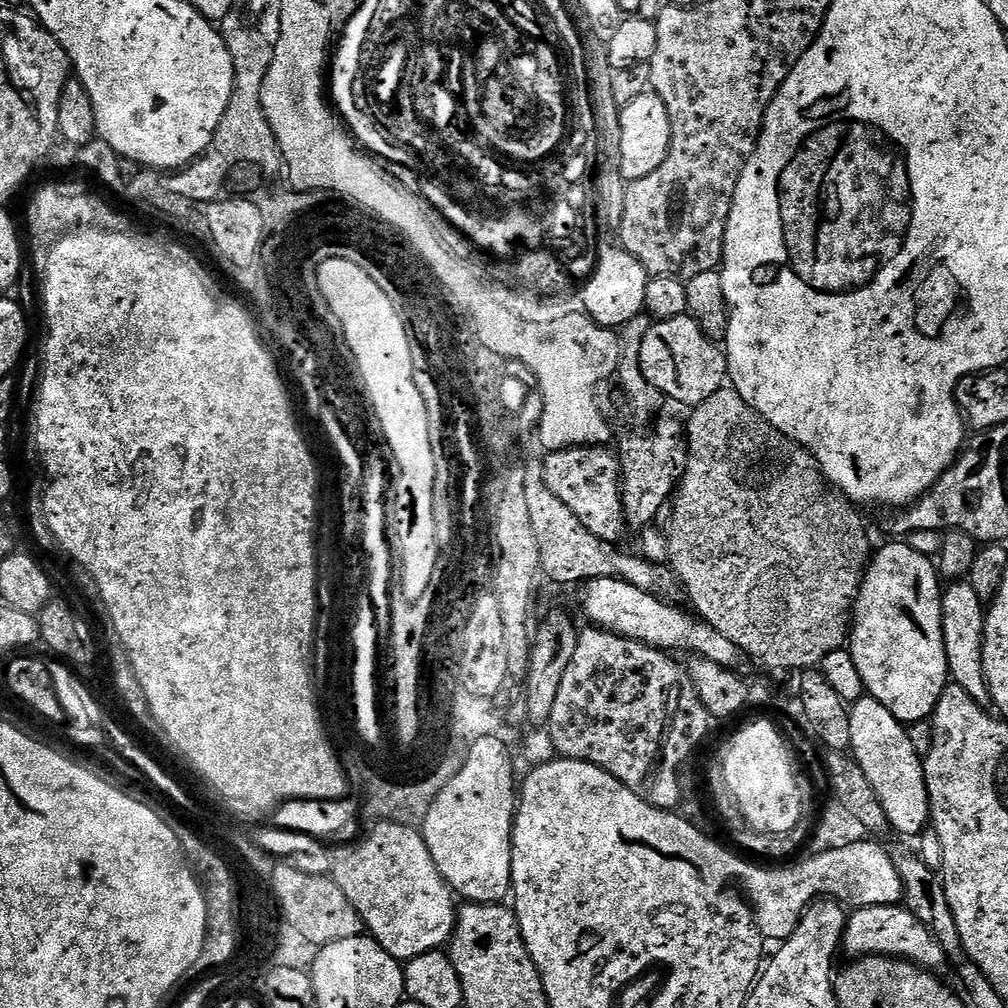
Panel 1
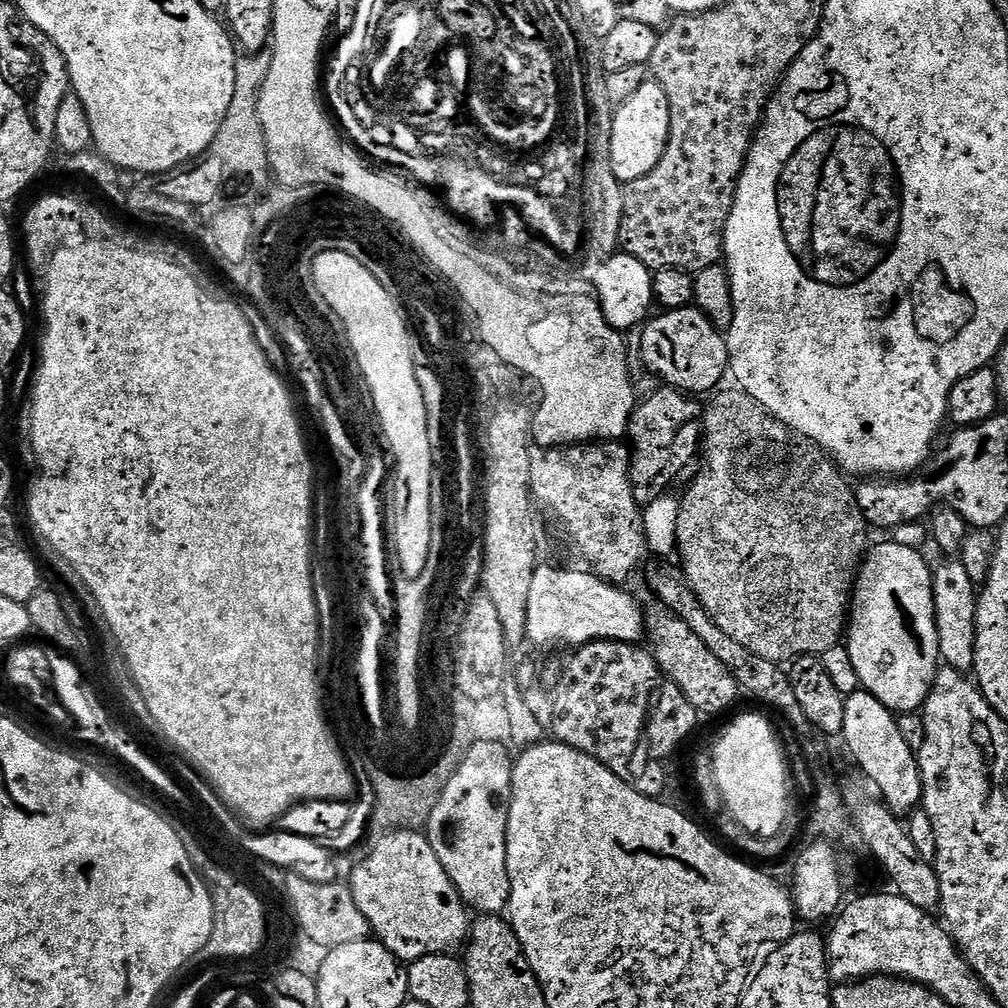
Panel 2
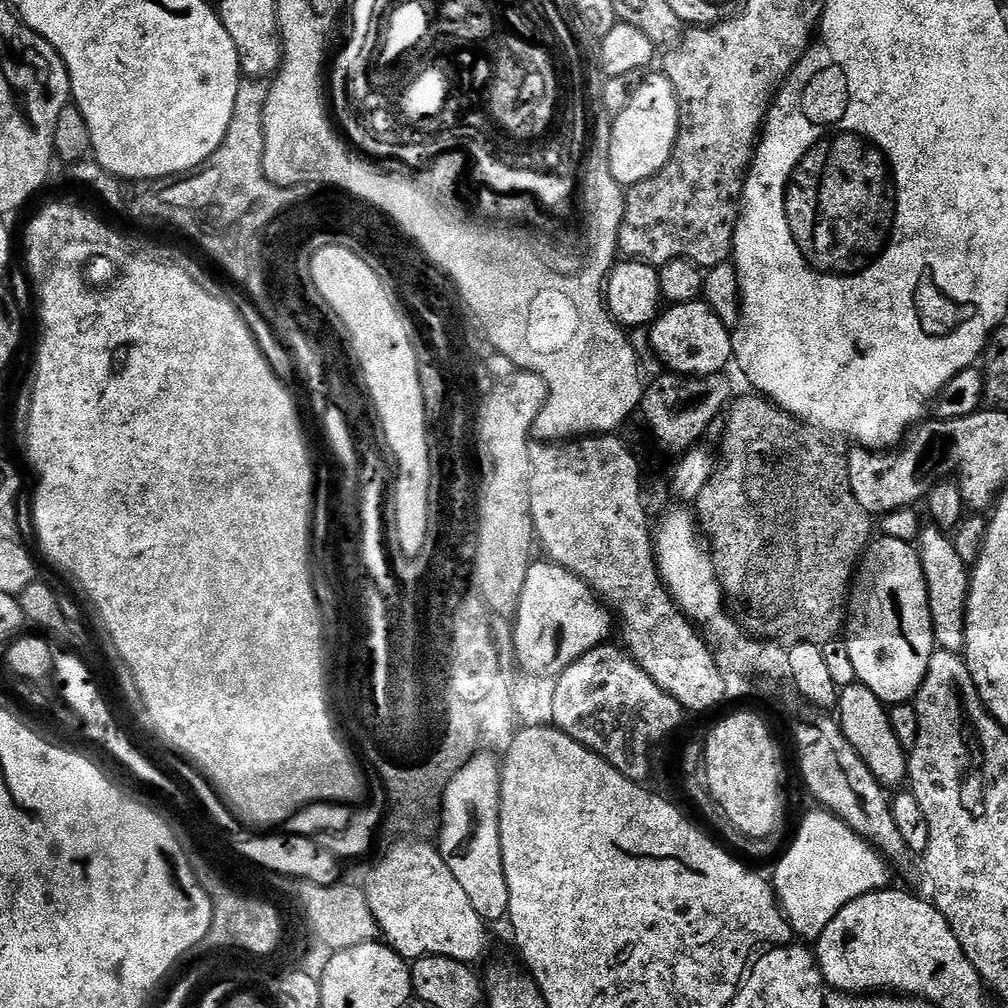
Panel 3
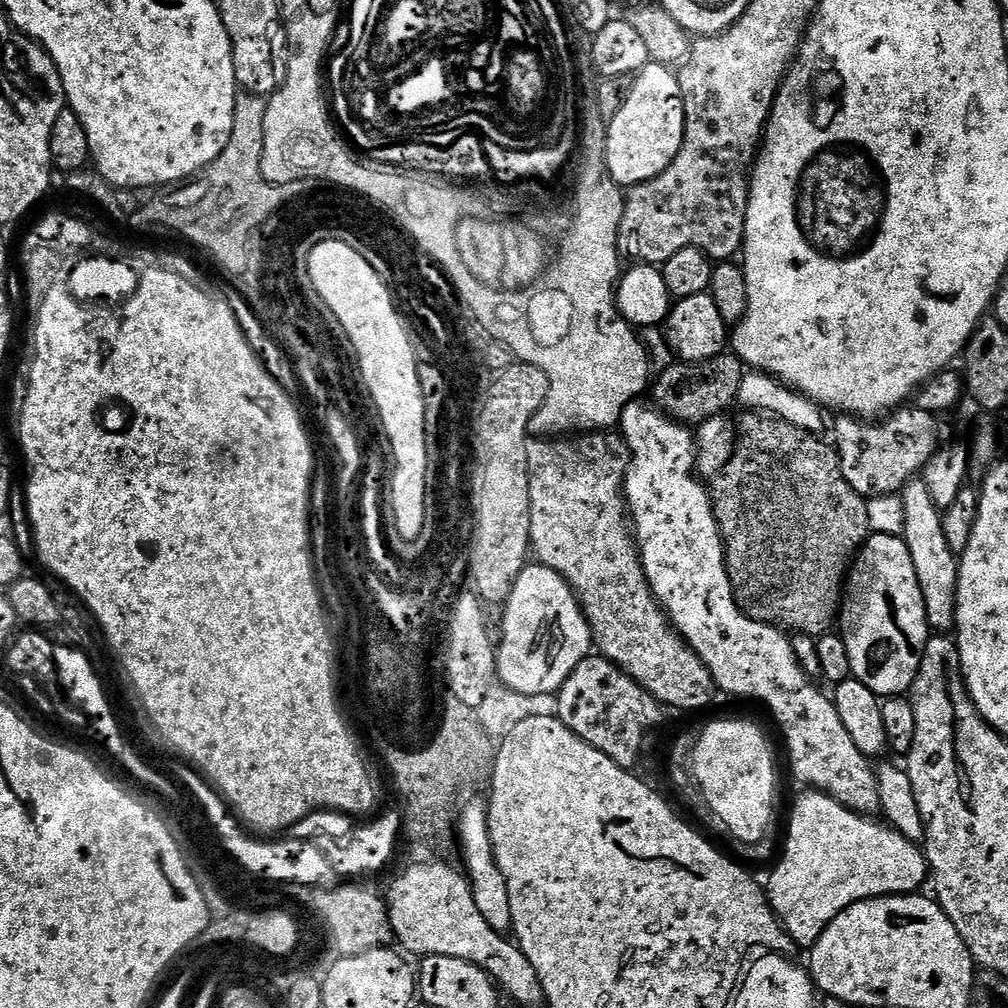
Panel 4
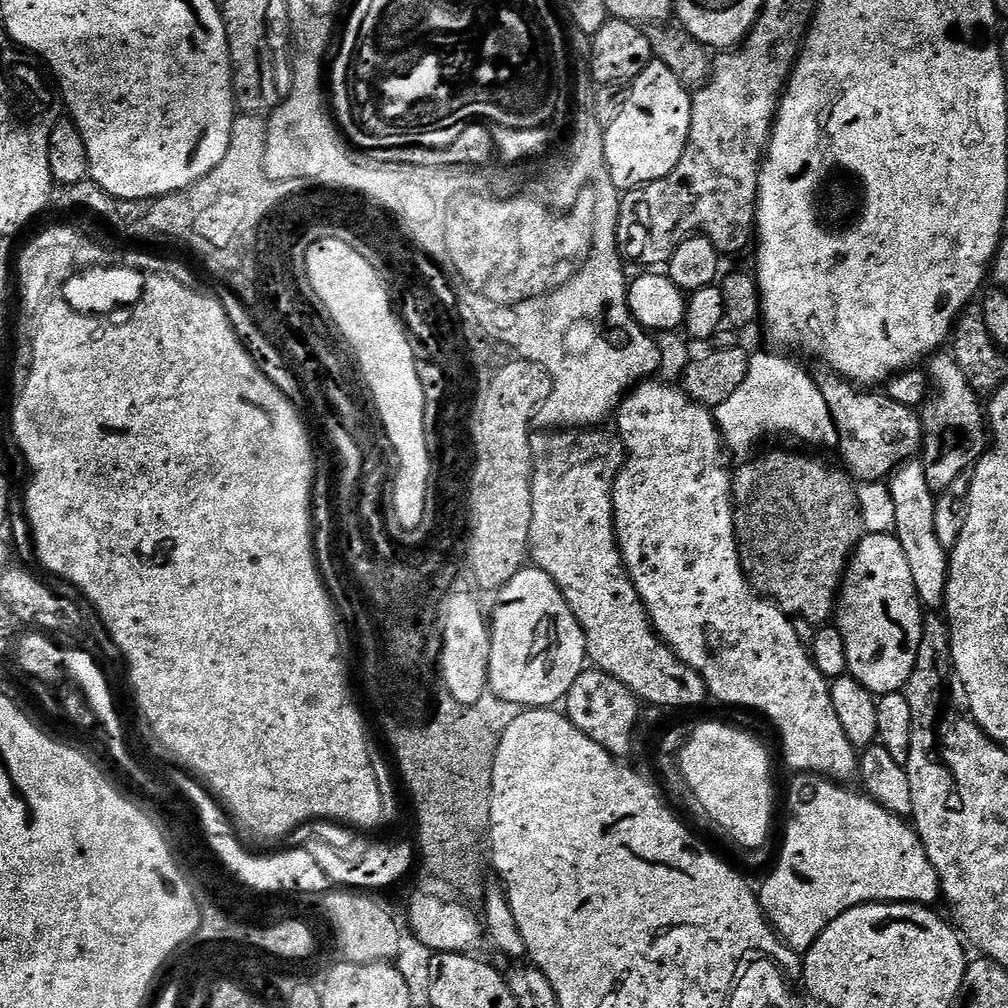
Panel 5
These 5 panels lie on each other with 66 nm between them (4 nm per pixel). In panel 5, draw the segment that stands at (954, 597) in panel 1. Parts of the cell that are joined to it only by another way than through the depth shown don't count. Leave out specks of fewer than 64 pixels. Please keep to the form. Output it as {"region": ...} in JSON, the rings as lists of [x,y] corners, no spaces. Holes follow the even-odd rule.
{"region":[[[909,458],[892,473],[887,481],[890,494],[894,498],[894,516],[896,527],[894,535],[902,542],[906,550],[906,562],[910,562],[910,575],[914,577],[914,586],[925,609],[944,608],[944,595],[948,585],[949,549],[938,542],[934,528],[934,510],[937,493],[933,492],[930,482],[926,482],[926,470],[919,459]]]}

